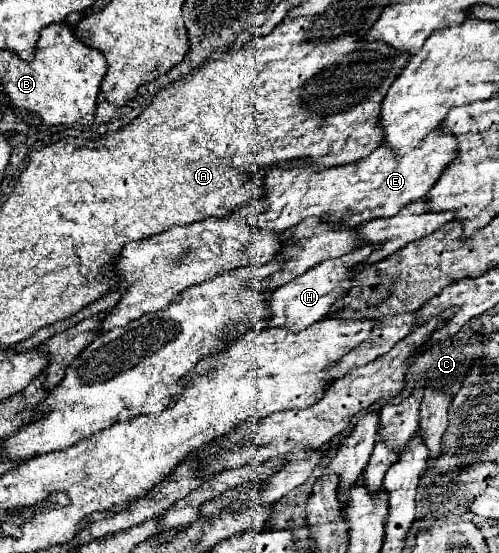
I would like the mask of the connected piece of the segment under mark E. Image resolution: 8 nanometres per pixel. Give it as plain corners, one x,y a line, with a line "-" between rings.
435,130
427,136
427,140
423,140
419,144
419,148
407,152
407,154
399,154
395,156
391,152
391,148
381,146
375,152
371,152
367,158
361,158
357,162
351,164
343,164
343,166
301,166
301,168
289,168
289,170
281,170
281,168
273,168
267,172
265,178
265,202
269,206
267,212
257,214
257,216
249,216
247,222
251,226
255,226
257,230
287,230
295,224
299,224
301,220
309,218
309,216
323,216
327,214
329,218
343,218
343,222
347,222
347,226
357,226
359,218
363,218
365,222
369,222
375,216
391,216
395,212
399,212
407,202
425,196
433,184
439,180
439,176
443,174
443,170
453,162
453,158
459,154
457,148
457,138
451,130

